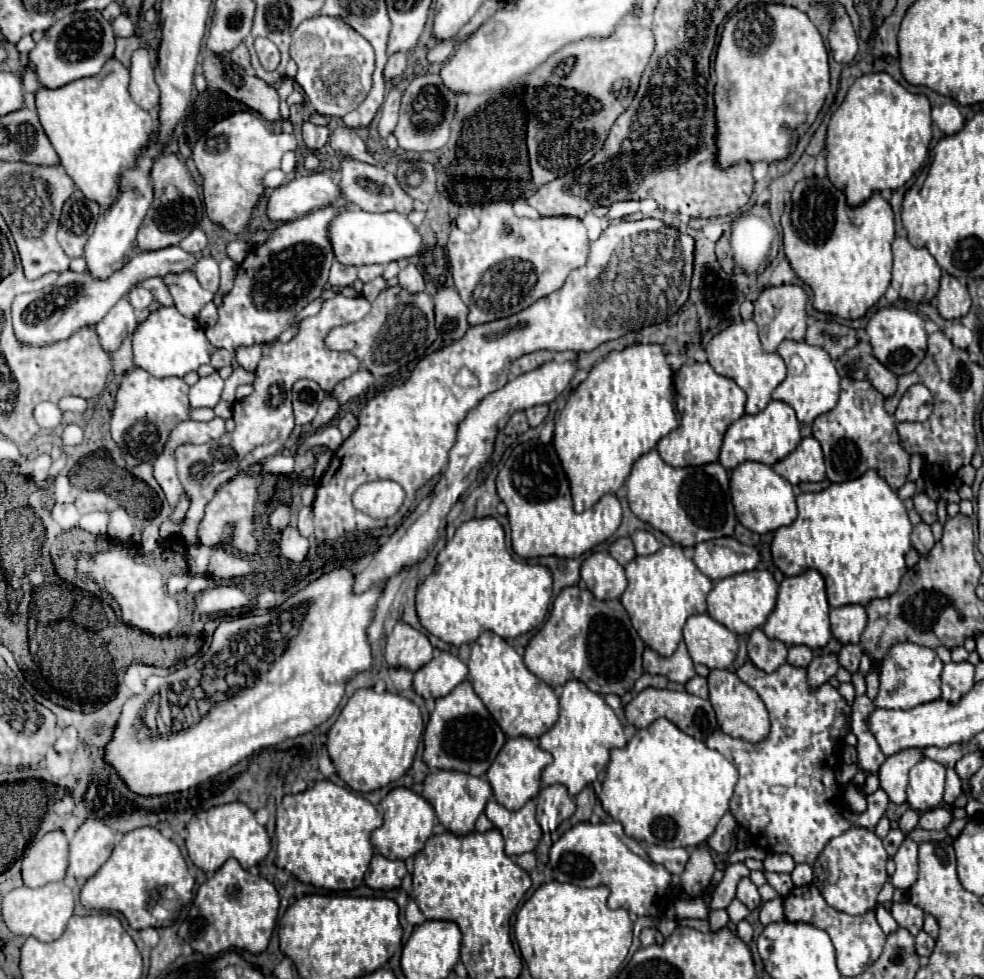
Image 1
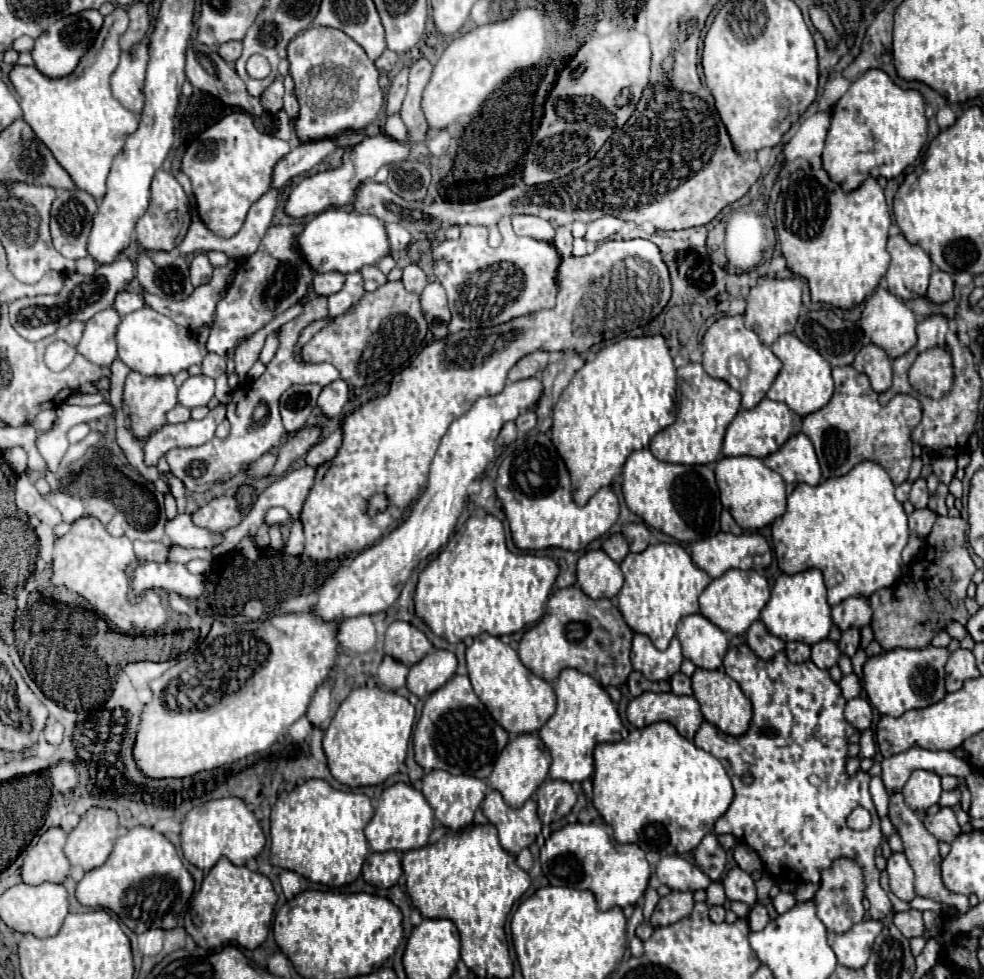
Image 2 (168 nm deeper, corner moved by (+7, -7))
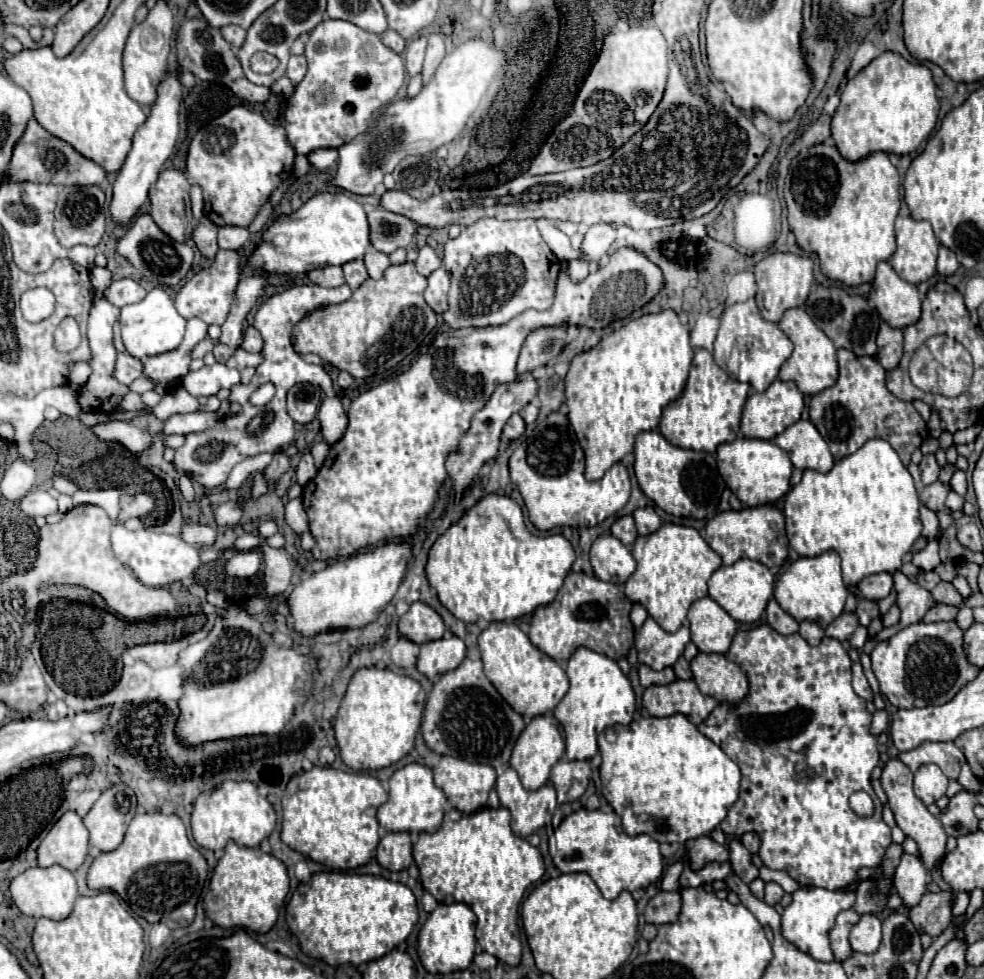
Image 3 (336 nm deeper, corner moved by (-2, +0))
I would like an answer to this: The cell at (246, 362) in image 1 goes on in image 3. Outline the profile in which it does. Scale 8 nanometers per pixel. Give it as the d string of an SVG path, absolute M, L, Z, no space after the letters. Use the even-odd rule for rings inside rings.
M249 327L241 347L245 351L249 351L249 353L261 353L261 349L263 349L263 337L261 337L261 333L255 327Z

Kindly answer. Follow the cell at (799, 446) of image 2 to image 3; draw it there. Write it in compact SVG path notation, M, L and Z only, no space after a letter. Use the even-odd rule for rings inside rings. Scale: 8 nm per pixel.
M797 421L781 435L777 435L773 443L781 449L787 449L791 463L801 471L815 469L827 473L835 463L825 439L819 435L811 421Z

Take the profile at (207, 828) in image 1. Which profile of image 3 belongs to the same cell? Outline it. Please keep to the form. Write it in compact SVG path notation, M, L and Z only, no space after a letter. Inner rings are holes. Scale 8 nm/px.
M225 781L211 793L201 793L191 813L191 833L199 847L209 851L225 849L227 841L247 845L249 849L259 847L275 829L275 811L271 803L257 793L257 787L249 781Z

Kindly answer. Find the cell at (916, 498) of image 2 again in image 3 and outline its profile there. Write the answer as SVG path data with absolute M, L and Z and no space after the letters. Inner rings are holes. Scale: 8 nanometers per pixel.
M925 455L923 461L919 463L919 471L921 471L921 481L925 485L931 485L939 479L939 465L935 461L935 455Z

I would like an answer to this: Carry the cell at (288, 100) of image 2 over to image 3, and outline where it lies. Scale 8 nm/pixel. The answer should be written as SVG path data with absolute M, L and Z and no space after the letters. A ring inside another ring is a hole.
M293 55L291 59L289 59L289 65L287 65L287 77L291 79L291 83L293 85L299 85L299 81L305 77L305 73L307 73L307 61L305 61L305 57L303 55Z

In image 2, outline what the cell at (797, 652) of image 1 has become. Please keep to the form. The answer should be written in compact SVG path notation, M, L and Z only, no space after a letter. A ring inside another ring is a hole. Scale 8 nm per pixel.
M786 642L786 654L790 662L804 662L810 658L810 646L804 642Z

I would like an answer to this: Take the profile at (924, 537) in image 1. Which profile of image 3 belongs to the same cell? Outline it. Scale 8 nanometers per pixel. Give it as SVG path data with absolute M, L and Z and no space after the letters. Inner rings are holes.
M935 481L931 485L927 485L921 493L919 493L919 499L925 507L929 507L931 511L939 513L939 511L945 511L945 497L947 497L947 489L941 481Z

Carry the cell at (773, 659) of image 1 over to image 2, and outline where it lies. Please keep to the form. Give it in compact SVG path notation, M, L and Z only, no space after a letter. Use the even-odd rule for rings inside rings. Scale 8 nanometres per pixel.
M756 620L748 628L748 632L746 632L746 644L756 652L758 658L764 658L764 660L770 660L774 654L778 654L786 646L786 642L780 640L778 636L772 636L768 632L768 628L764 626L764 622L760 622L760 620Z

